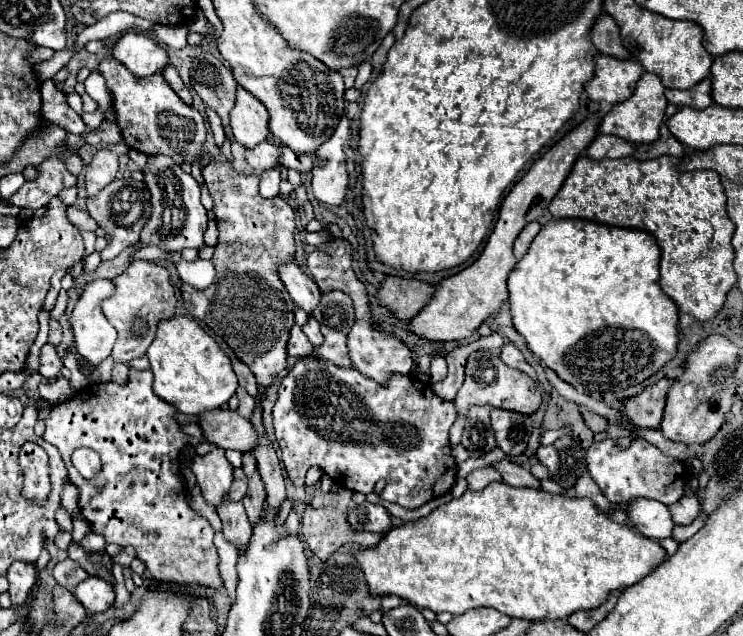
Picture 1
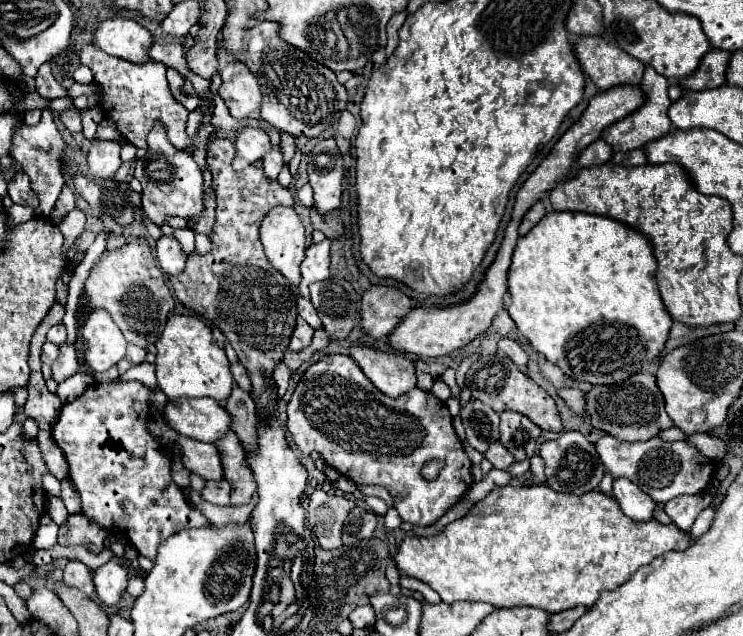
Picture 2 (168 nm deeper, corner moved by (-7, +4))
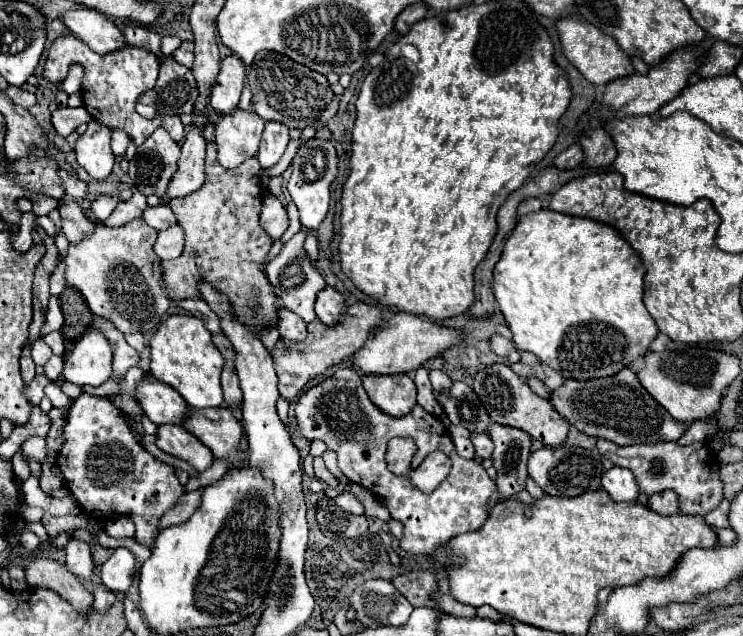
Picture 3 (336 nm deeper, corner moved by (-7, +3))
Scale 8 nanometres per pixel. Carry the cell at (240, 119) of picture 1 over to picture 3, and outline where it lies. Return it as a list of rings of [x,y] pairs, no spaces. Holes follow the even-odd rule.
[[[230,54],[220,62],[220,74],[212,90],[212,108],[218,112],[232,112],[238,108],[246,80],[246,66],[238,56]]]

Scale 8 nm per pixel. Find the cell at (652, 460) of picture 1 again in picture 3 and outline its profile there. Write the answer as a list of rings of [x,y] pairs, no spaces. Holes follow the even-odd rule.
[[[598,438],[596,448],[614,466],[628,468],[634,474],[640,492],[644,492],[646,496],[664,490],[674,490],[678,494],[682,514],[704,516],[712,508],[716,508],[722,500],[722,482],[718,478],[720,464],[716,460],[716,454],[712,458],[712,452],[706,442],[696,442],[690,446],[680,446],[676,442],[656,442],[656,444],[635,444],[620,448],[610,440]]]

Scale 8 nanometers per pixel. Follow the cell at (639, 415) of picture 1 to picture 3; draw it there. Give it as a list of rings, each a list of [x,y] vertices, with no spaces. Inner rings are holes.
[[[624,368],[622,372],[610,378],[598,380],[568,380],[564,386],[552,392],[550,402],[570,424],[580,432],[606,438],[618,446],[630,444],[654,444],[662,440],[678,440],[688,428],[682,422],[676,422],[640,384],[634,370]]]

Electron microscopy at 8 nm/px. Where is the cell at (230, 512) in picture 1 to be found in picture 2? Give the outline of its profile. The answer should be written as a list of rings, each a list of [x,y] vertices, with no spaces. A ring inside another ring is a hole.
[[[228,431],[214,445],[216,445],[220,459],[222,459],[224,477],[232,485],[232,493],[230,493],[232,505],[248,503],[256,491],[256,479],[254,479],[252,469],[248,467],[246,451],[244,451],[240,439],[236,437],[234,431]]]

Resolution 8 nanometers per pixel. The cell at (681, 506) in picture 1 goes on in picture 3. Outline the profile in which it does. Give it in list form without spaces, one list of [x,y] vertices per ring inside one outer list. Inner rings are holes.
[[[664,490],[664,492],[660,492],[660,494],[654,494],[654,496],[650,496],[650,510],[658,512],[658,514],[662,514],[662,516],[680,514],[676,492]]]

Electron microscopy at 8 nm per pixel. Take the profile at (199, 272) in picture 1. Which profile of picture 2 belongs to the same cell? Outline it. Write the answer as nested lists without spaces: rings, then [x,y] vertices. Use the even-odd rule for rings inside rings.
[[[184,227],[184,229],[174,229],[174,237],[182,243],[182,249],[186,251],[186,255],[190,255],[194,251],[194,231]]]

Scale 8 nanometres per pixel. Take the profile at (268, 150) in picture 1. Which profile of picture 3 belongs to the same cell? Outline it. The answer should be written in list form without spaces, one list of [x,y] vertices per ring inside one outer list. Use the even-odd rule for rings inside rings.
[[[234,110],[224,114],[216,124],[218,162],[224,168],[238,168],[246,158],[256,156],[262,138],[264,120],[254,112]]]

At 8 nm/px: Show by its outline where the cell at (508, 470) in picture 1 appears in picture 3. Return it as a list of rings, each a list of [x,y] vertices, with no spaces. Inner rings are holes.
[[[472,434],[472,442],[474,442],[478,458],[490,458],[492,456],[494,444],[492,444],[488,434]]]

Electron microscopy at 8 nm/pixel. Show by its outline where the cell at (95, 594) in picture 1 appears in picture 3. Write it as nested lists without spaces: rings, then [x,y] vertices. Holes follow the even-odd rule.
[[[116,548],[116,552],[102,564],[100,578],[104,586],[110,588],[112,592],[126,592],[132,584],[134,570],[136,570],[136,560],[130,554],[130,550]],[[128,574],[130,574],[130,582],[128,582]]]

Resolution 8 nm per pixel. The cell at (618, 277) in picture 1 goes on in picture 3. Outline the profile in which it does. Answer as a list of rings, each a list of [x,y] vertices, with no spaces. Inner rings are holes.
[[[538,210],[518,218],[512,236],[504,244],[502,258],[494,268],[492,288],[518,350],[536,354],[540,362],[564,378],[606,378],[630,366],[638,356],[644,356],[660,332],[642,302],[644,270],[638,270],[640,266],[640,256],[616,228],[598,220]]]

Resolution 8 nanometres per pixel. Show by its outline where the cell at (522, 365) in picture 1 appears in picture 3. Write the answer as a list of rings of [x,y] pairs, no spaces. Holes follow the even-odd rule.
[[[494,334],[494,336],[490,338],[490,342],[492,342],[492,350],[494,350],[498,356],[506,358],[508,362],[520,362],[520,352],[518,352],[518,348],[514,346],[512,340],[508,340],[508,338],[500,336],[500,334]]]

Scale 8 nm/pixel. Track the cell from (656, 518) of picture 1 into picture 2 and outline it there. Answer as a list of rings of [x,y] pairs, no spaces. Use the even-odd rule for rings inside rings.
[[[616,477],[612,491],[614,491],[614,499],[620,503],[622,511],[634,521],[650,521],[652,511],[660,507],[626,477]]]

